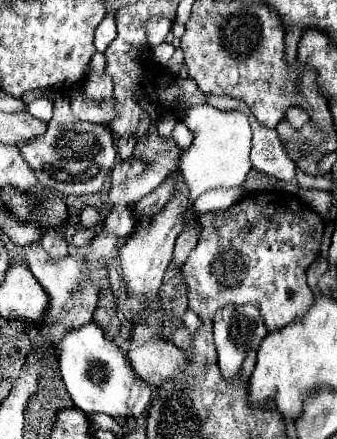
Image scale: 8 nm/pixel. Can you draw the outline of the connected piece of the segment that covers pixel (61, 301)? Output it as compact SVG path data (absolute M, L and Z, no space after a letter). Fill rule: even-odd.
M34 242L28 246L26 262L34 278L50 296L50 308L42 322L42 328L46 328L60 318L68 300L74 296L74 290L78 288L84 274L84 260L66 256L62 260L48 262L48 254L42 250L40 242Z

